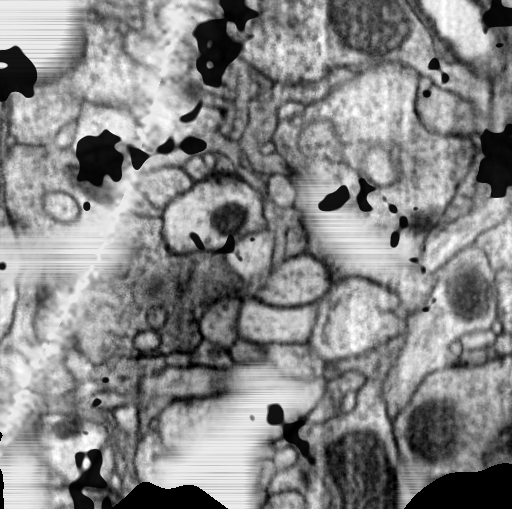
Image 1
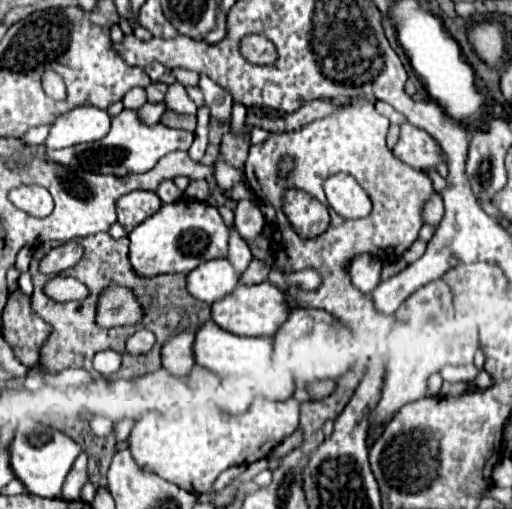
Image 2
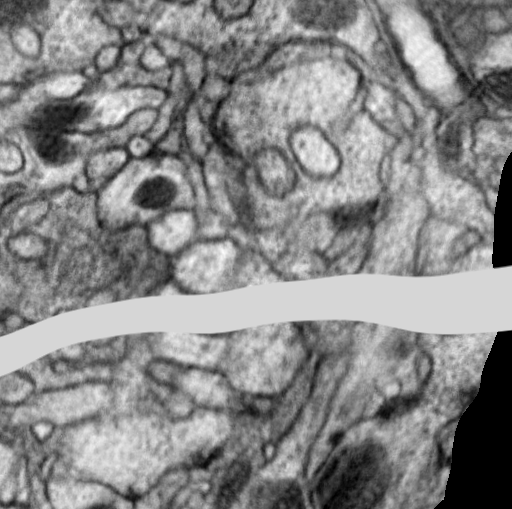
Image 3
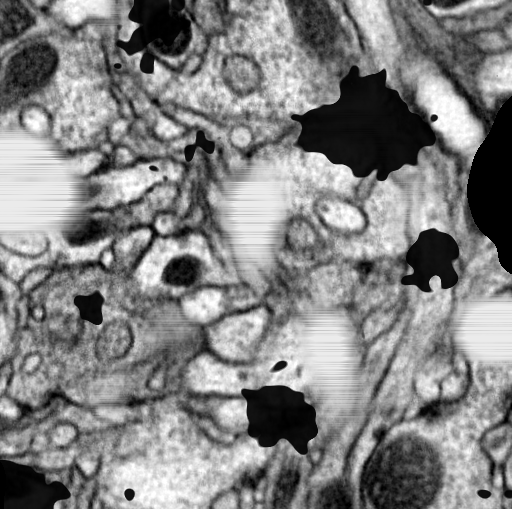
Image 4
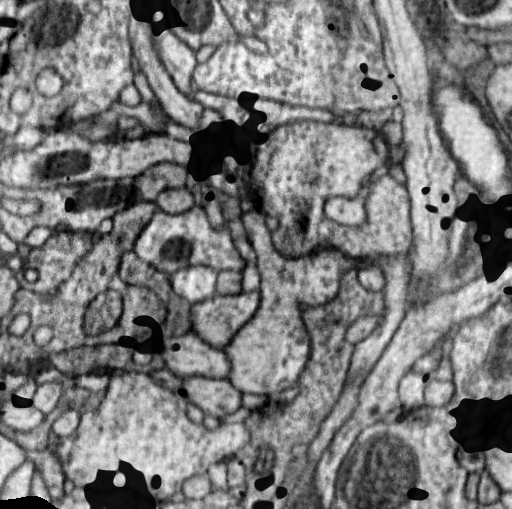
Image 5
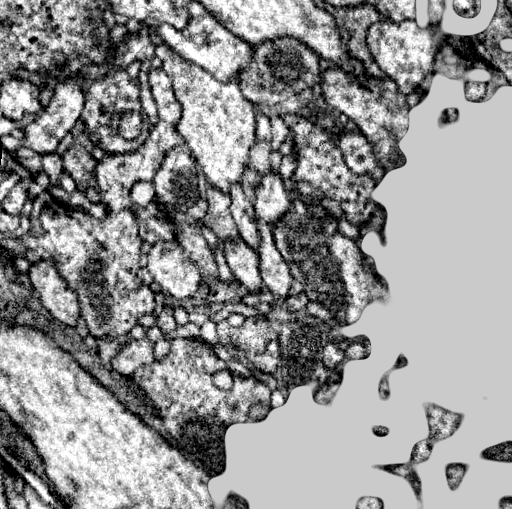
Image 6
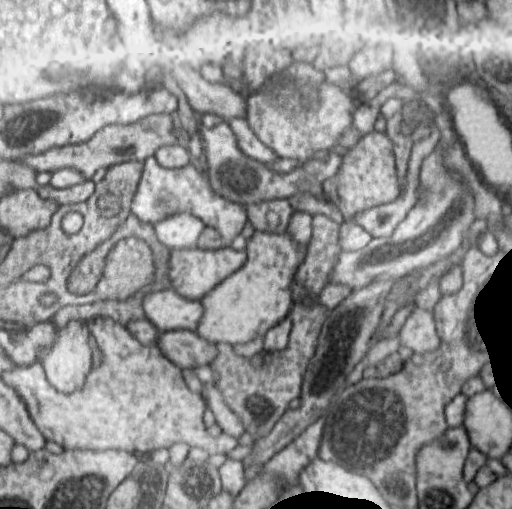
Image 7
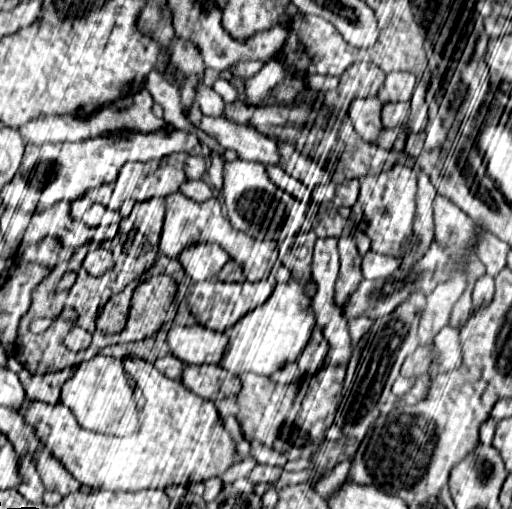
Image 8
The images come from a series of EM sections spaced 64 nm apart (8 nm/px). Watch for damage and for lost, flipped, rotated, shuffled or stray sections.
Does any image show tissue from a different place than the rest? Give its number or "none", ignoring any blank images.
6

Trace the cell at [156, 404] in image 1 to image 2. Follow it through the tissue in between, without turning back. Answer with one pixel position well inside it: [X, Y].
[122, 431]

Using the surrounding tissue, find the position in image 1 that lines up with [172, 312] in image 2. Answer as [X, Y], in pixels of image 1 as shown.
[210, 289]

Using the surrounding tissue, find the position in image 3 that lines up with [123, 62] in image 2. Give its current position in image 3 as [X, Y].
[99, 21]

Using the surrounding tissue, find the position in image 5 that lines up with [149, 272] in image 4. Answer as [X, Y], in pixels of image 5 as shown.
[147, 246]

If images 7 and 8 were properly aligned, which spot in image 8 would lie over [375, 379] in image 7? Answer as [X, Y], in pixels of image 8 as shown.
[409, 404]

